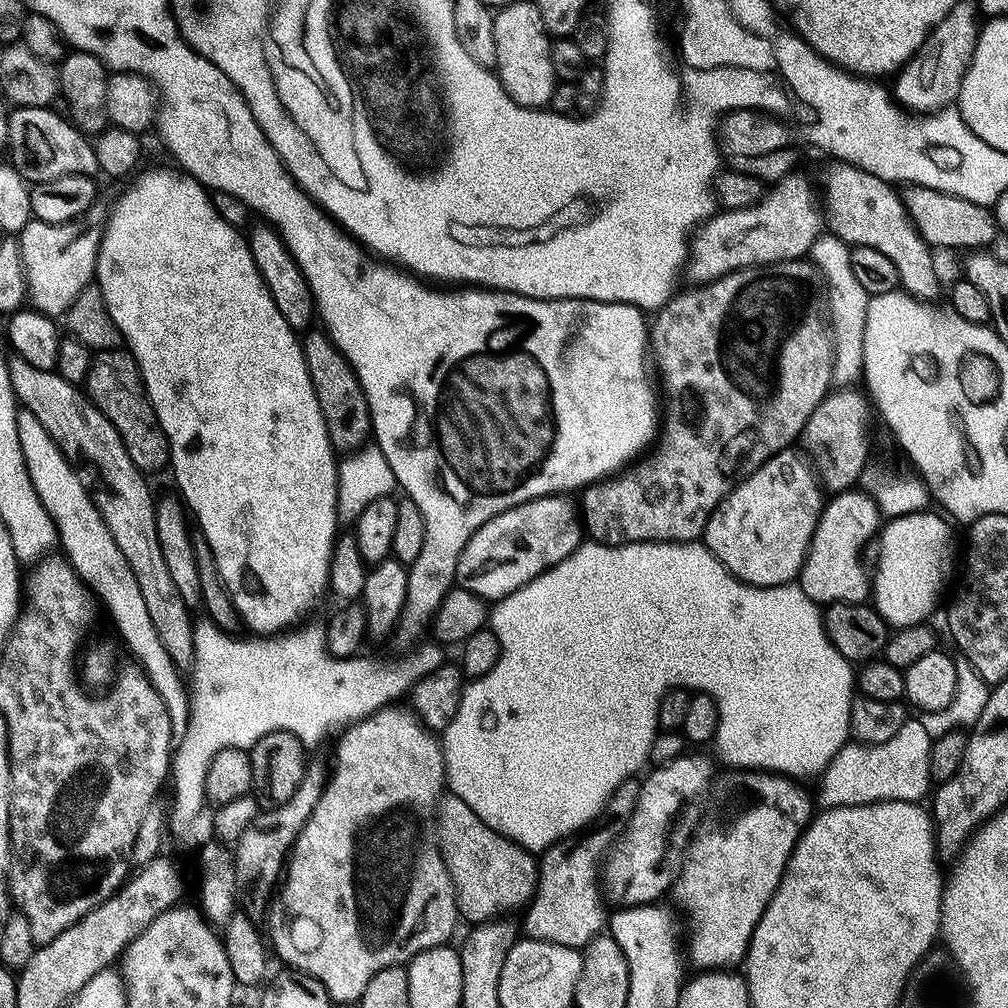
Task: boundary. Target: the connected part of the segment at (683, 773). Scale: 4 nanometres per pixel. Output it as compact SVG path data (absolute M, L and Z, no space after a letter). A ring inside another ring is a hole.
M685 754L674 758L674 762L662 764L651 769L648 777L643 777L638 794L638 806L626 826L626 830L616 841L602 865L602 892L616 906L635 908L637 904L651 904L659 901L659 896L675 885L680 866L684 863L684 854L688 850L688 842L696 830L696 822L700 819L702 805L707 797L714 779L712 764L704 756Z

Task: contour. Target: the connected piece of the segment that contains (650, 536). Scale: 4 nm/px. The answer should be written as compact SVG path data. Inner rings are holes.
M801 258L799 260L784 260L781 264L765 264L763 266L757 266L754 268L739 268L736 272L731 272L725 276L720 276L717 280L710 280L707 284L702 284L699 286L692 286L689 292L677 291L673 295L672 299L664 305L663 308L659 309L655 313L656 316L651 317L650 320L650 356L656 359L656 368L660 371L660 376L664 379L664 388L668 391L668 396L672 401L668 404L668 421L663 421L662 424L662 435L659 437L660 449L653 454L649 460L641 459L639 463L635 466L637 468L629 467L627 470L621 471L619 474L613 475L611 478L605 479L603 482L593 483L591 486L585 487L583 489L582 495L584 495L584 512L582 508L582 524L588 532L593 541L598 544L643 544L645 542L692 542L697 539L703 533L704 523L707 522L708 517L712 514L712 509L744 479L745 476L749 476L750 473L755 472L761 464L770 456L775 456L778 452L783 452L789 447L788 444L792 439L799 437L804 431L804 423L807 422L812 417L812 411L816 409L824 397L829 395L830 383L832 382L832 342L830 341L829 331L826 329L825 321L822 319L822 308L818 303L816 305L816 286L818 288L818 275L816 269L807 259Z

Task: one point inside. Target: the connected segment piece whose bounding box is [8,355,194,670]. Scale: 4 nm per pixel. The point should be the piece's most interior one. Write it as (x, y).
(83, 433)

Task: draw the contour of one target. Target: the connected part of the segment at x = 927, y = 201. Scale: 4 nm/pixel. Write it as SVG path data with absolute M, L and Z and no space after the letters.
M909 184L903 189L902 199L908 218L918 235L933 249L984 250L998 235L996 220L985 205L966 202L954 194L930 190L921 184Z

